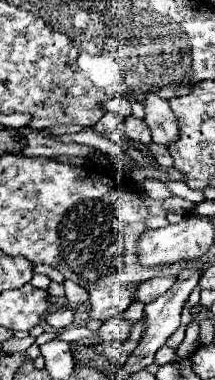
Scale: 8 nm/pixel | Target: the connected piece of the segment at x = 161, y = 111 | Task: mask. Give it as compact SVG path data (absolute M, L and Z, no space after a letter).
M153 91L145 93L145 123L151 129L153 141L159 145L171 143L175 137L179 137L177 121L173 119L173 111L169 109L169 103L155 95Z

